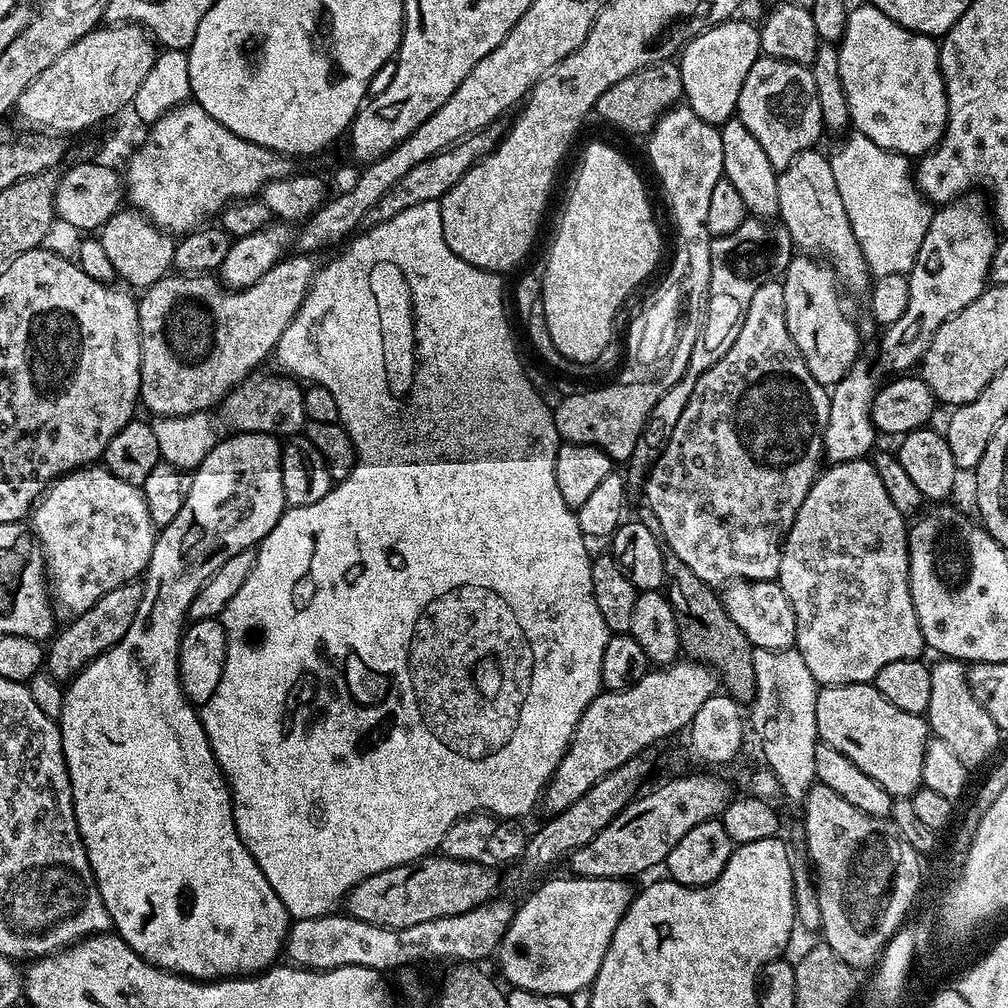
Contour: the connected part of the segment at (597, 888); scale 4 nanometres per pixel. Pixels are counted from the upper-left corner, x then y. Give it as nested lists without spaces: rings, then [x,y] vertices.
[[[589,876],[571,879],[545,879],[536,886],[541,888],[534,889],[513,911],[498,949],[500,972],[512,988],[572,998],[575,992],[583,988],[585,991],[598,974],[614,930],[622,914],[626,914],[634,892],[623,880]]]

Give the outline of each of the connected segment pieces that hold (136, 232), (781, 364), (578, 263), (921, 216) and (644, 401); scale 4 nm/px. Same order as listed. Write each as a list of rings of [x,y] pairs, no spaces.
[[[121,210],[114,213],[98,229],[98,238],[114,265],[117,277],[129,289],[143,290],[154,286],[154,282],[158,282],[173,271],[172,259],[176,240],[169,233],[157,228],[147,216],[135,210]]]
[[[775,279],[760,284],[758,290],[754,290],[754,298],[750,298],[750,306],[744,311],[742,330],[738,330],[738,338],[734,341],[734,346],[730,346],[724,357],[714,362],[714,366],[710,366],[710,370],[706,370],[702,378],[698,378],[698,386],[694,386],[694,394],[690,394],[686,406],[675,417],[676,425],[673,426],[672,432],[667,433],[667,446],[652,465],[642,485],[643,499],[658,518],[657,529],[667,551],[677,555],[702,582],[711,586],[724,586],[734,580],[776,580],[780,574],[780,550],[784,538],[788,535],[790,526],[806,494],[811,490],[812,483],[816,481],[822,468],[822,461],[825,459],[824,431],[830,418],[831,405],[832,397],[829,389],[818,383],[814,374],[810,374],[810,370],[806,370],[806,362],[798,346],[794,346],[790,338],[790,330],[786,330],[786,298],[783,283]]]
[[[592,144],[580,160],[560,229],[552,240],[552,249],[545,266],[542,297],[545,326],[551,341],[565,355],[578,364],[596,364],[604,356],[606,348],[613,343],[612,327],[624,299],[651,274],[660,260],[660,228],[652,217],[652,204],[644,189],[644,180],[636,168],[616,148],[608,144]]]
[[[852,130],[847,136],[848,141],[836,153],[831,153],[830,159],[834,170],[834,182],[838,185],[838,194],[842,197],[842,204],[846,206],[846,216],[850,218],[850,226],[854,230],[854,236],[858,238],[858,246],[862,246],[862,254],[868,263],[869,273],[873,277],[886,274],[907,276],[918,258],[922,238],[926,238],[926,230],[930,230],[933,205],[917,188],[914,168],[909,157],[870,142],[870,138],[866,138],[866,134],[861,132]]]
[[[654,381],[645,384],[608,384],[589,392],[572,392],[561,399],[552,417],[561,441],[601,448],[614,462],[631,461],[638,438],[645,435],[648,415],[661,403],[666,388]]]

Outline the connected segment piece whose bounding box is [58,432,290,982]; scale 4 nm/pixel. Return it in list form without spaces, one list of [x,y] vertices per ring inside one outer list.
[[[236,432],[228,435],[232,436],[226,437],[225,440],[224,437],[217,439],[210,454],[206,454],[204,461],[191,473],[190,490],[184,493],[182,510],[178,510],[178,518],[174,518],[174,522],[170,522],[165,528],[159,529],[156,545],[150,554],[150,562],[142,580],[144,585],[142,606],[138,606],[138,614],[134,614],[134,623],[131,624],[130,630],[126,630],[126,638],[122,638],[122,642],[115,644],[98,658],[94,658],[94,662],[87,664],[77,676],[72,677],[70,683],[64,688],[64,701],[58,717],[62,750],[72,787],[74,818],[78,822],[80,837],[86,846],[86,858],[90,858],[98,894],[102,894],[102,902],[112,919],[115,935],[123,938],[126,946],[130,946],[130,950],[134,950],[134,954],[141,956],[147,964],[205,982],[250,976],[273,967],[279,961],[276,959],[285,951],[290,927],[290,917],[286,906],[282,906],[282,898],[274,894],[258,862],[248,853],[248,848],[240,840],[232,813],[232,791],[228,789],[224,772],[214,758],[212,747],[206,738],[206,730],[200,721],[200,713],[186,699],[180,685],[178,666],[180,637],[184,635],[188,607],[194,602],[198,590],[202,590],[202,586],[218,570],[218,566],[222,566],[222,562],[234,558],[234,554],[247,548],[255,549],[264,536],[270,534],[270,530],[274,530],[286,507],[282,490],[281,441],[265,432]]]

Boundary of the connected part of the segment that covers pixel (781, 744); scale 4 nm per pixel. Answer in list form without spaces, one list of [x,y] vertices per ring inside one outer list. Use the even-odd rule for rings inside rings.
[[[753,648],[756,697],[750,711],[750,728],[760,739],[767,771],[776,777],[779,791],[790,803],[803,805],[809,790],[817,783],[814,774],[814,750],[816,735],[816,694],[818,685],[810,674],[806,662],[795,650],[775,652],[765,648]]]

